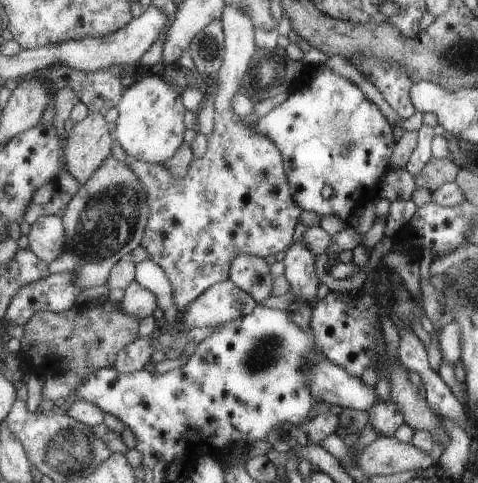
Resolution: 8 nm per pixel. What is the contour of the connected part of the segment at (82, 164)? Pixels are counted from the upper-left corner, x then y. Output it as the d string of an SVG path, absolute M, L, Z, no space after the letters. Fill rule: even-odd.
M89 112L84 120L76 122L66 134L65 150L68 173L84 184L111 155L112 129L100 112Z

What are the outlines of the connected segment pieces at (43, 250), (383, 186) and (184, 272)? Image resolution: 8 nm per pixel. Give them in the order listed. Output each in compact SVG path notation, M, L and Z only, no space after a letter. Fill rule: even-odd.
M43 215L31 225L28 238L29 249L46 263L60 258L62 250L69 242L69 238L64 234L62 217L57 215Z
M389 167L385 176L382 176L376 197L387 199L390 203L411 200L416 188L415 179L404 168Z
M225 6L221 17L225 36L224 57L222 65L212 78L216 92L211 96L216 108L214 128L207 138L206 152L200 158L192 158L186 176L172 176L170 170L163 165L148 164L136 160L130 161L130 170L136 174L146 189L146 202L150 207L149 221L142 236L142 248L147 252L147 259L158 264L172 290L174 290L174 306L180 314L189 307L202 292L218 282L229 279L230 268L240 255L253 255L266 258L274 254L282 254L294 240L296 224L302 209L293 198L289 180L286 180L285 160L281 149L268 136L254 132L249 124L242 124L242 116L238 116L232 108L232 98L242 91L246 72L249 71L250 60L257 52L254 38L254 26L250 16L240 6Z

